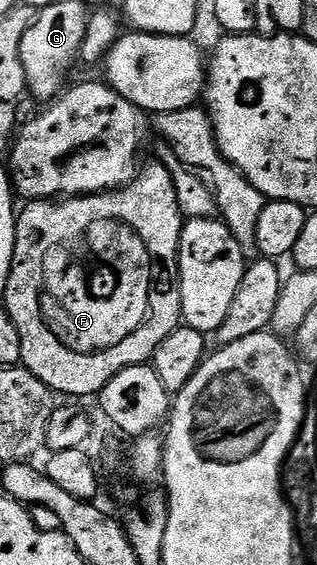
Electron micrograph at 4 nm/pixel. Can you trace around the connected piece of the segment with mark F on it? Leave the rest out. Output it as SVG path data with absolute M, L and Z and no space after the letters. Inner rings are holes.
M115 225L113 242L103 242L103 248L99 248L97 242L93 240L93 252L97 252L97 256L101 256L101 260L105 260L105 264L113 264L113 272L117 272L117 280L121 280L121 284L117 284L117 292L113 292L113 300L105 300L105 304L97 304L97 300L89 300L89 288L85 288L85 276L81 276L83 288L75 288L77 292L73 292L73 288L69 288L61 302L61 298L57 298L51 292L51 282L47 278L43 305L44 318L53 322L56 333L66 343L72 344L75 349L85 351L114 345L130 329L134 328L138 321L145 321L145 315L149 311L152 259L147 254L147 246L142 246L141 241L128 232L128 229ZM65 300L69 300L71 304L65 304Z

